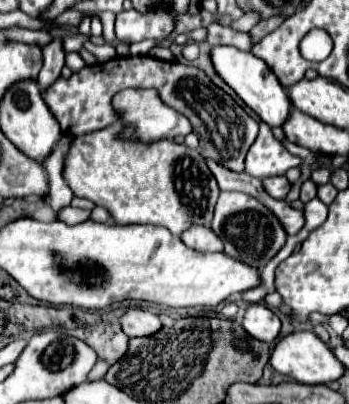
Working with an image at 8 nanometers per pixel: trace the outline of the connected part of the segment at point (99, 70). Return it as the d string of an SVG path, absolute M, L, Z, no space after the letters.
M126 56L114 58L104 64L92 64L82 68L80 72L72 74L68 80L58 78L46 90L42 90L42 100L54 112L60 128L64 134L90 134L110 126L116 120L116 112L110 104L112 96L124 88L156 88L170 108L182 112L192 128L194 134L200 138L200 146L206 150L206 156L218 160L222 166L242 172L244 170L244 156L252 142L258 136L258 122L246 114L246 110L222 88L218 88L204 70L180 62L166 62L152 56Z

